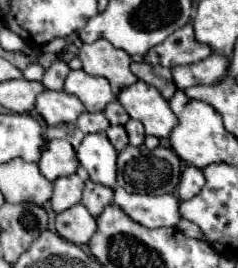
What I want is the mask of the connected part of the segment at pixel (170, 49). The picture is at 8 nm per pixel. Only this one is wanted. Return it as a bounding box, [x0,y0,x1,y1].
[145,21,213,67]

